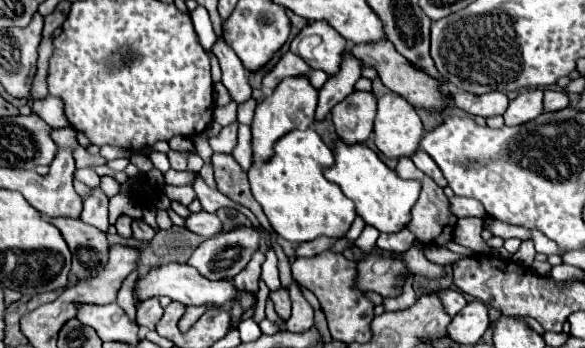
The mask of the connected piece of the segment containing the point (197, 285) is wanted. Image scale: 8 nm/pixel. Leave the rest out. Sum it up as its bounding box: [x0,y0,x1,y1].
[135,264,257,310]

